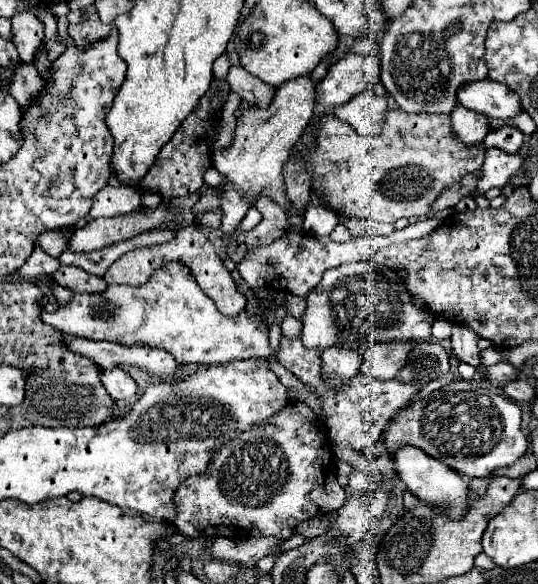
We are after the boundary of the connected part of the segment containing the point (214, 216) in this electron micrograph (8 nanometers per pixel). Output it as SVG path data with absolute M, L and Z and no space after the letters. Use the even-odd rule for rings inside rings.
M210 210L206 214L200 214L200 216L196 216L196 224L218 228L220 226L220 212L218 210Z

